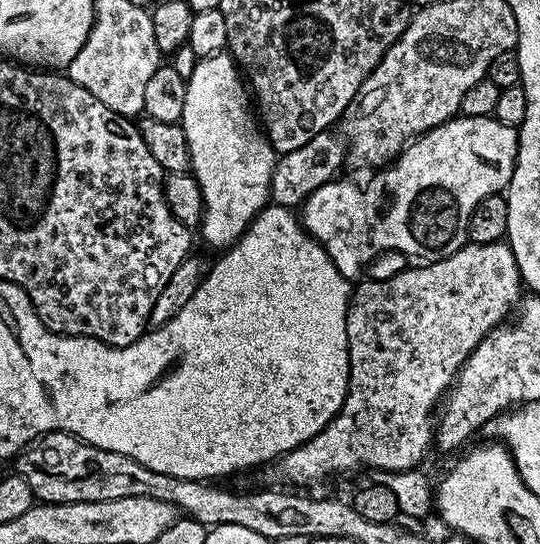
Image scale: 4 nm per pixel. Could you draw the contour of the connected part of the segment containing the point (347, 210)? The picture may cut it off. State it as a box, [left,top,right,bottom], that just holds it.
[301,114,519,281]

